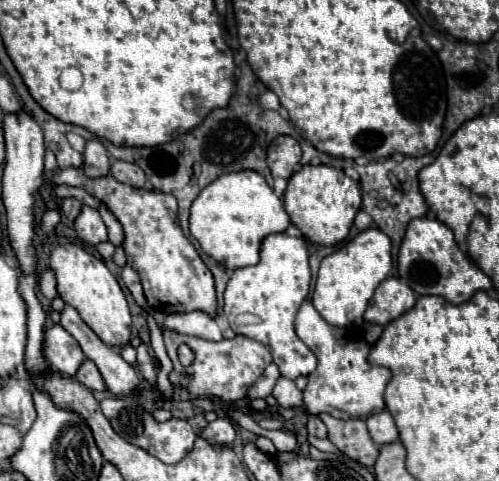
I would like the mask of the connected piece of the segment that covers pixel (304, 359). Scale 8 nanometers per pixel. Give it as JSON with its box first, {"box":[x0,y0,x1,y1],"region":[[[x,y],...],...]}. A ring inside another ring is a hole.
{"box":[223,232,317,380],"region":[[[281,232],[267,236],[265,244],[261,244],[259,264],[235,270],[225,288],[223,312],[229,318],[229,324],[235,330],[235,334],[243,334],[247,338],[265,344],[271,350],[273,362],[277,364],[281,376],[291,380],[299,376],[309,376],[317,368],[315,354],[299,340],[293,328],[295,314],[299,312],[299,306],[307,298],[309,286],[311,286],[311,270],[309,270],[309,252],[305,240]],[[245,312],[259,316],[261,322],[237,326],[235,318]]]}

